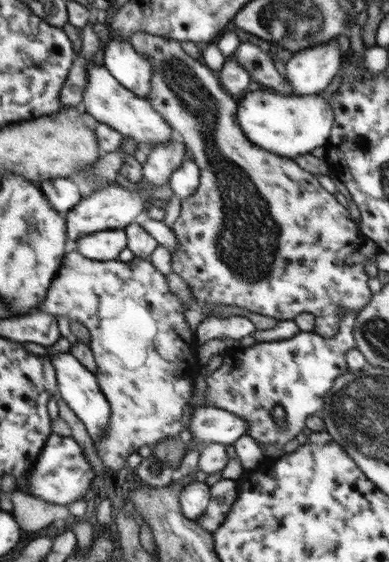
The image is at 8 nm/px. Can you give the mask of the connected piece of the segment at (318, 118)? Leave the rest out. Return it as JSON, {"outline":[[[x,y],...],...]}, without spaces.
{"outline":[[[252,91],[237,101],[237,121],[243,133],[249,141],[271,153],[293,159],[310,153],[314,148],[326,146],[331,136],[335,120],[333,109],[321,95],[299,96]]]}

